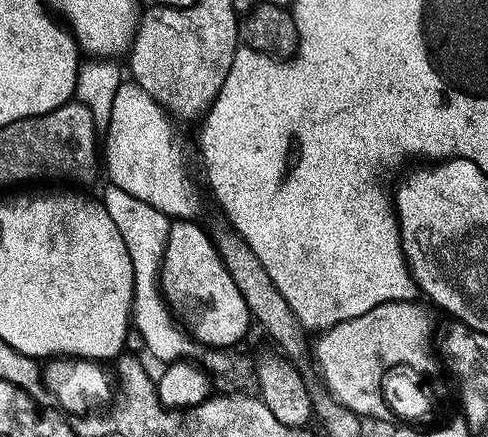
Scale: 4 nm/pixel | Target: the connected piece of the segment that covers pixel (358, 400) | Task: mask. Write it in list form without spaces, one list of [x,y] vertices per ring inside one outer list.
[[[422,301],[386,302],[377,304],[377,308],[369,308],[361,316],[353,316],[353,320],[345,320],[333,325],[327,331],[322,331],[315,344],[313,354],[319,372],[325,384],[324,389],[336,402],[348,406],[360,419],[375,417],[377,420],[392,421],[393,415],[382,398],[381,380],[391,366],[409,365],[420,372],[426,372],[434,362],[437,362],[433,353],[433,338],[431,333],[435,330],[435,322],[428,307]]]

